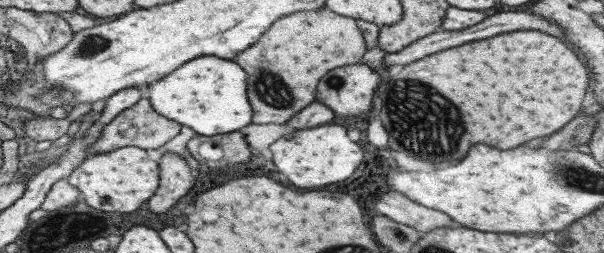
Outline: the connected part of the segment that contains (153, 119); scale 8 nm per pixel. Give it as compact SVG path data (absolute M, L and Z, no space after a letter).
M139 99L137 103L128 109L121 111L121 114L113 117L109 123L102 127L100 135L85 148L84 157L92 157L95 153L115 151L119 147L138 147L139 149L157 149L160 145L173 139L179 131L179 125L161 117L153 112L147 99Z

